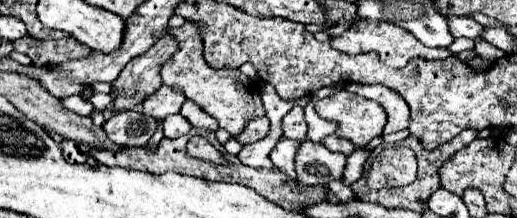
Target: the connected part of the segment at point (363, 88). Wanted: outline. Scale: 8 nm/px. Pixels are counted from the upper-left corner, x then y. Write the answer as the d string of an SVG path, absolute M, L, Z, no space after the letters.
M349 82L349 84L345 84L345 90L361 94L365 98L371 98L385 108L387 126L385 126L383 134L391 134L391 132L397 132L397 130L403 130L409 126L409 106L391 88L381 86L381 84L353 84L353 82Z

